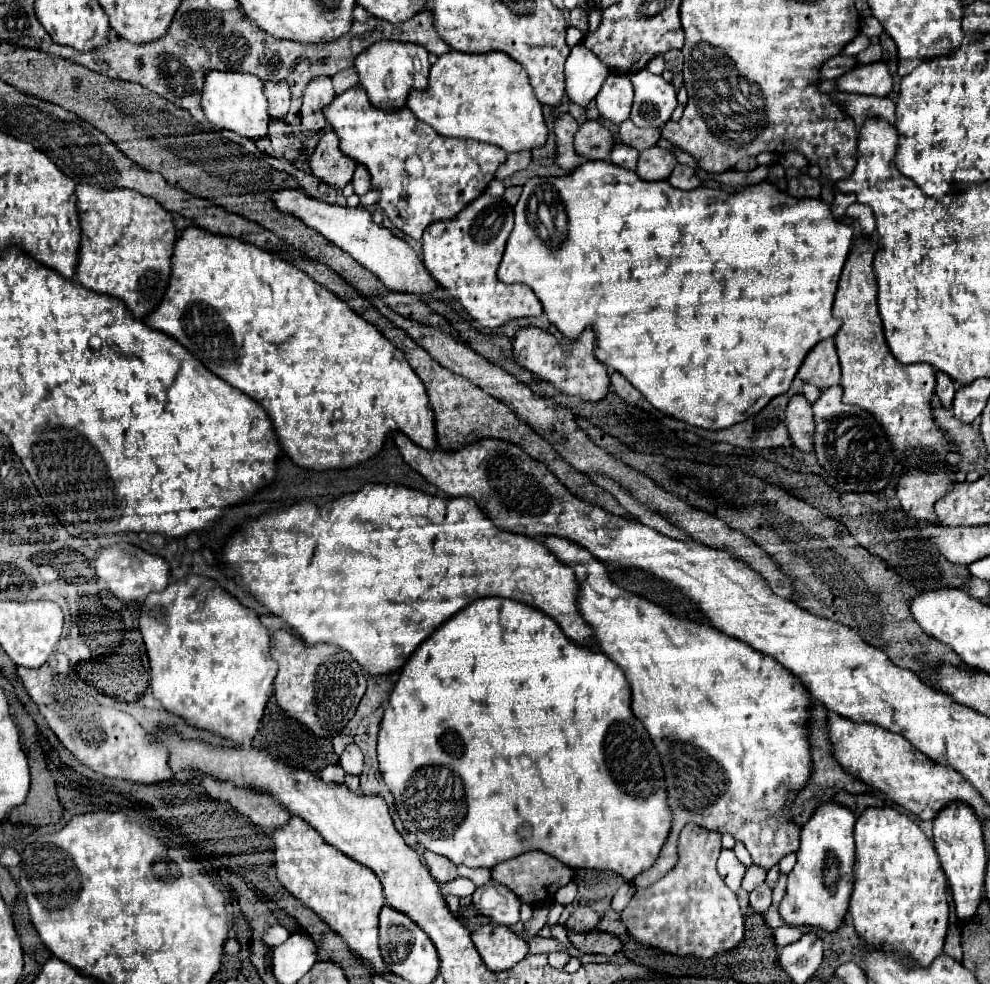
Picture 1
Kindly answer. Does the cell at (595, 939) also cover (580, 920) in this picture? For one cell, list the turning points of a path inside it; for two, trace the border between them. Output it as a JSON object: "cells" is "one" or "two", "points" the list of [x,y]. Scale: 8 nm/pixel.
{"cells":"two","points":[[568,930],[575,930],[575,933],[586,933],[587,931],[597,929]]}

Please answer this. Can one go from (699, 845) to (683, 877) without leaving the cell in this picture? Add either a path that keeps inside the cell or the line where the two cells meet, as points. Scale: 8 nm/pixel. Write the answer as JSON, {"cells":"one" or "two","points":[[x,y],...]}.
{"cells":"one","points":[[698,865]]}

